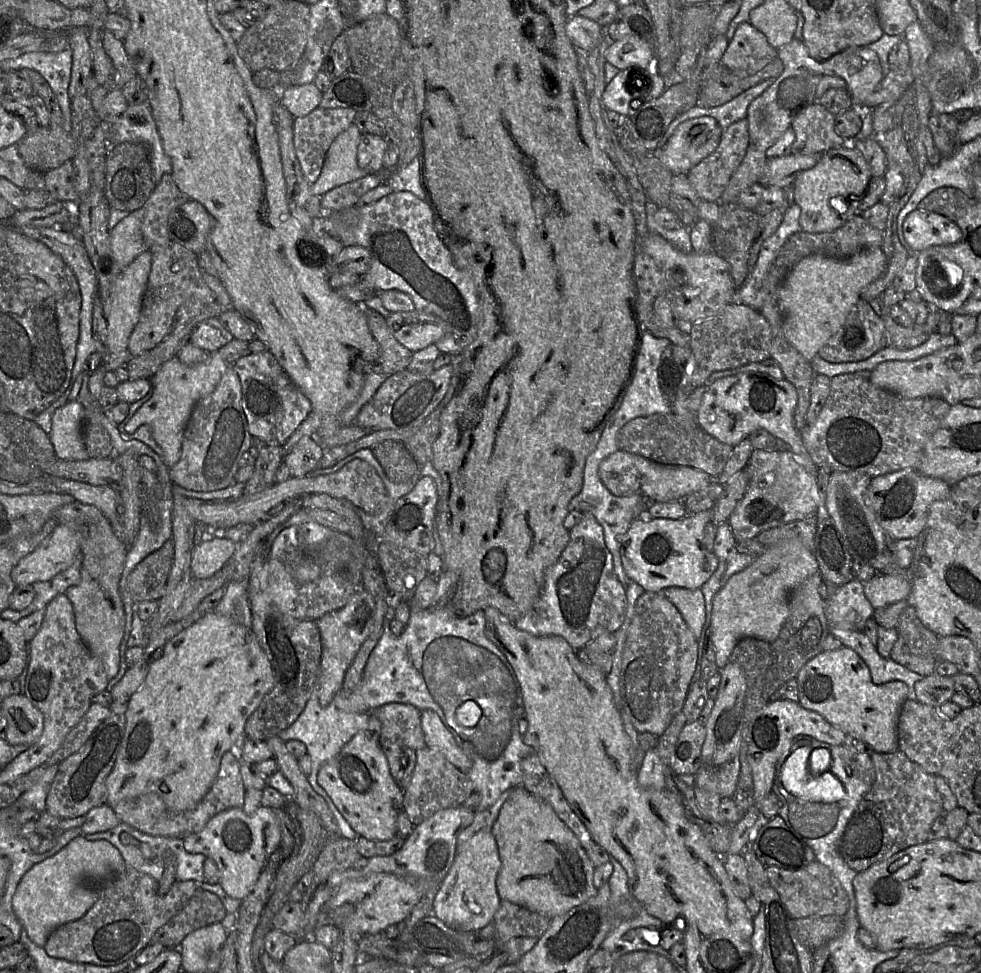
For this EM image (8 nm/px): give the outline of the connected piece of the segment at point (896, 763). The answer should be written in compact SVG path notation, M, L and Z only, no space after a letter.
M874 752L875 781L864 795L839 839L838 850L857 873L911 846L925 843L933 822L943 816L943 801L934 777L903 752Z

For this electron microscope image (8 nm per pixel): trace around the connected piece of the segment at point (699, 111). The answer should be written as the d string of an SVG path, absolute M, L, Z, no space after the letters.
M766 80L755 87L752 87L737 97L733 98L729 102L712 108L705 108L700 106L695 106L681 115L677 116L672 123L669 125L668 130L659 142L654 156L660 159L661 151L663 147L667 144L671 136L674 134L677 127L683 122L701 117L701 116L711 116L717 120L724 132L731 124L746 118L747 109L750 103L761 94L763 94L775 80Z

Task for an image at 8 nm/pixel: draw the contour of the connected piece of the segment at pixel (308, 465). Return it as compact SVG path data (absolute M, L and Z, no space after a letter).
M311 436L302 437L285 455L284 463L292 477L302 477L319 467L323 445Z

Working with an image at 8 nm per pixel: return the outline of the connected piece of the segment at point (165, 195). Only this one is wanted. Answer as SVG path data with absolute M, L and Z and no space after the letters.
M172 173L163 175L161 181L155 186L152 194L143 206L145 214L141 229L147 249L154 245L168 245L172 241L168 231L168 217L176 207L189 199L177 186Z

